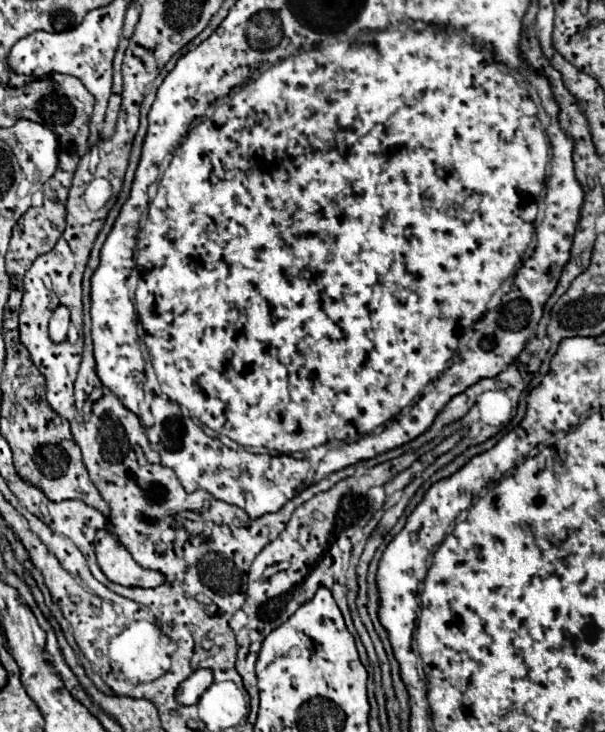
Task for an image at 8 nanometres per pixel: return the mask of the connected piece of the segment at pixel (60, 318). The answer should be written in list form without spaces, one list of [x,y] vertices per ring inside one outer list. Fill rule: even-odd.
[[[59,305],[55,311],[53,311],[53,317],[49,321],[49,335],[55,343],[63,341],[67,337],[67,329],[69,329],[69,309],[65,305]]]

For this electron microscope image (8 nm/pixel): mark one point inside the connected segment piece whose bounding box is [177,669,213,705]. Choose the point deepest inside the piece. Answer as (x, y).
(200, 680)

